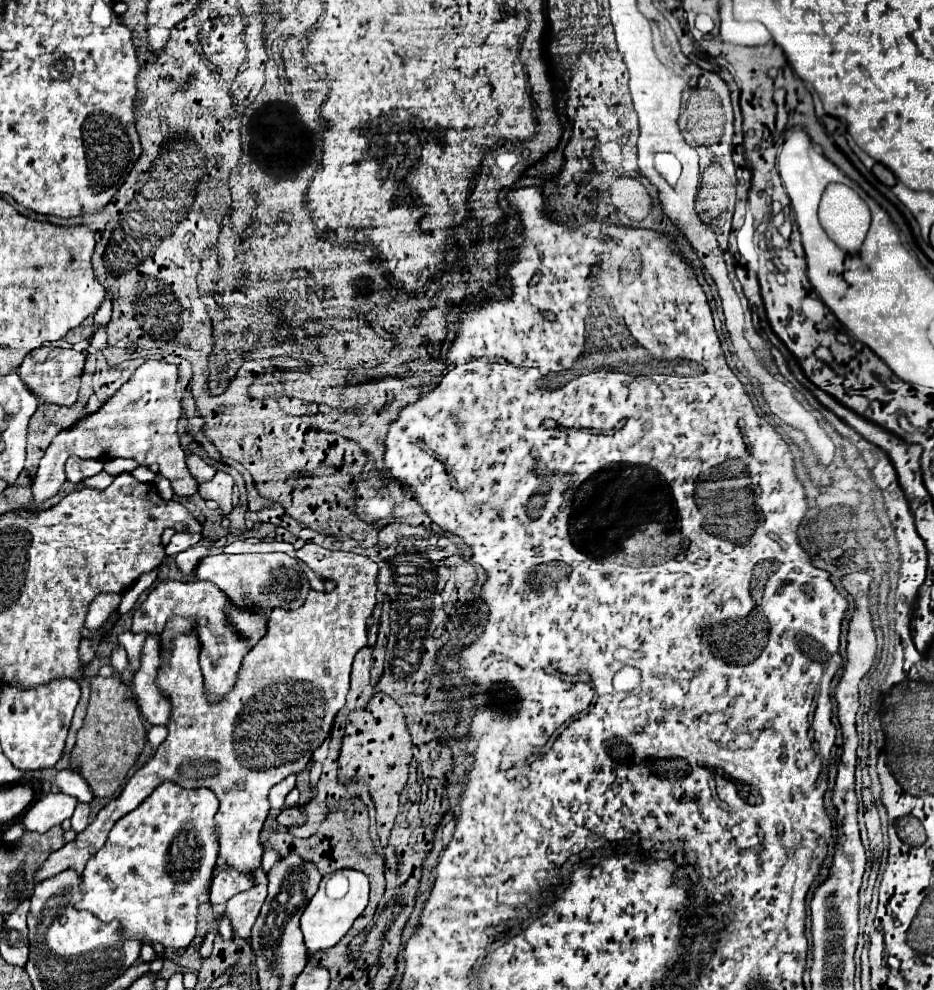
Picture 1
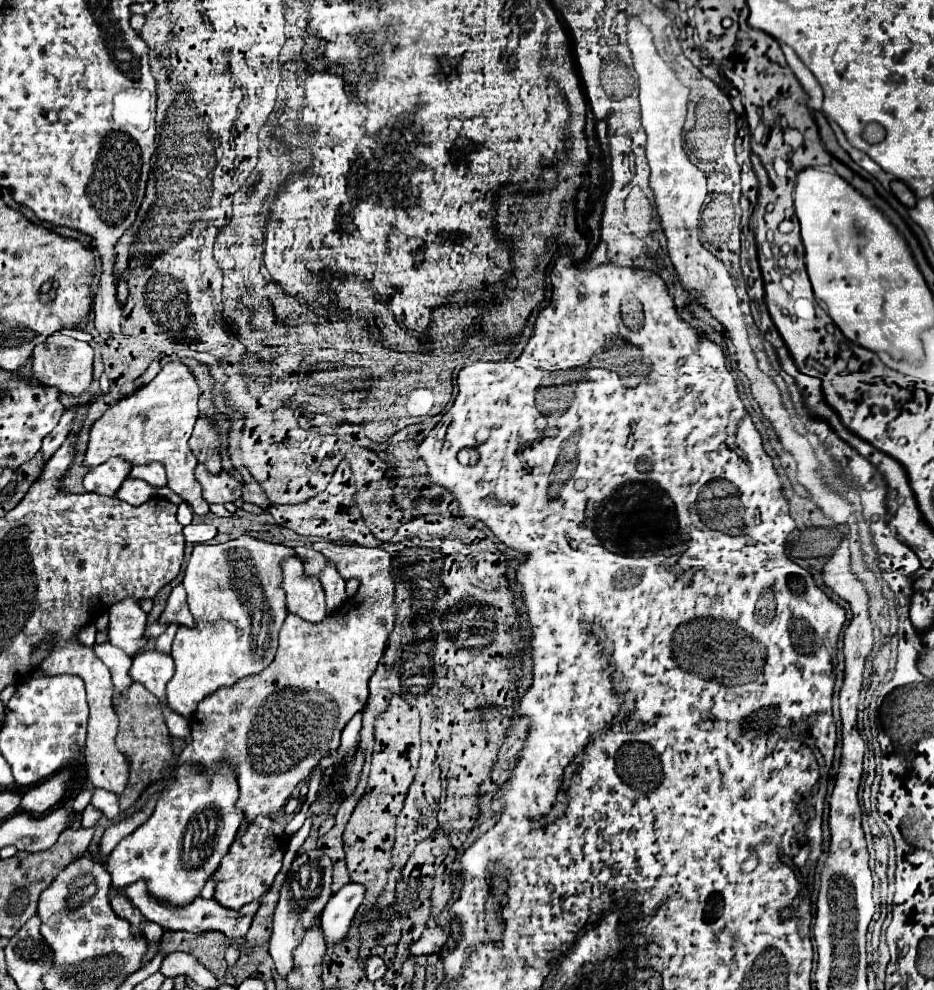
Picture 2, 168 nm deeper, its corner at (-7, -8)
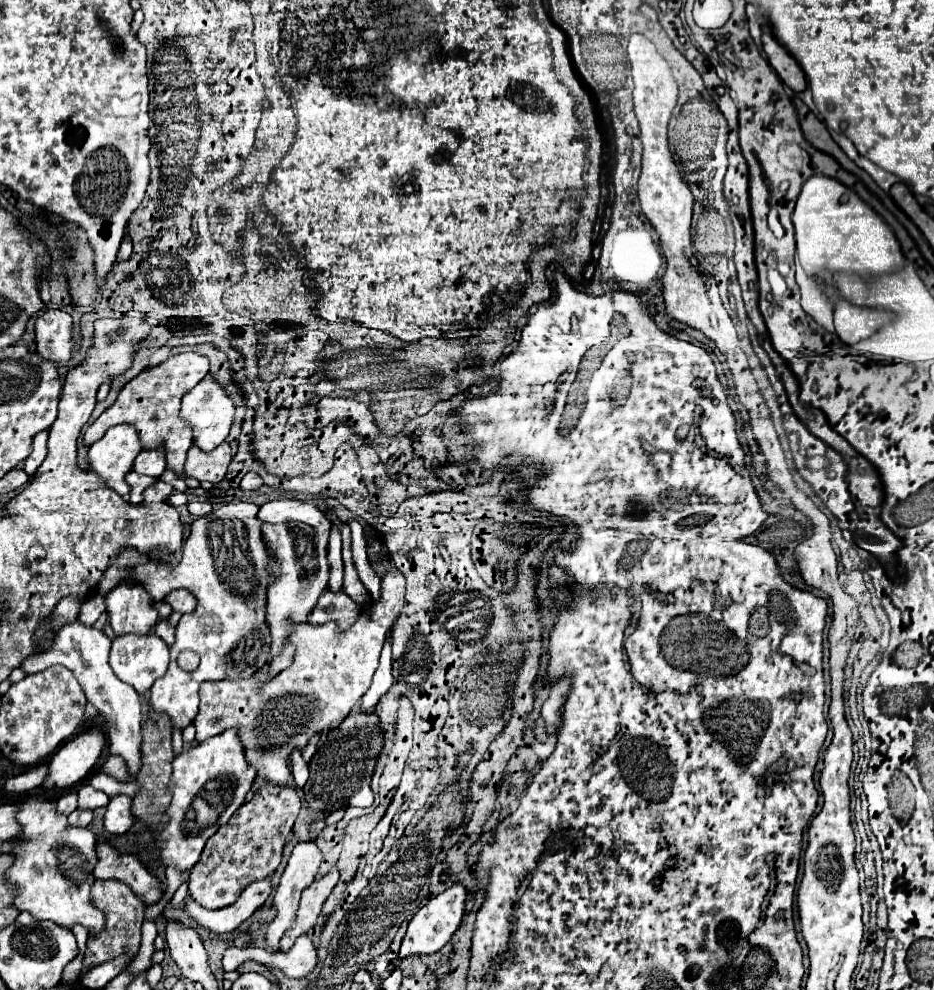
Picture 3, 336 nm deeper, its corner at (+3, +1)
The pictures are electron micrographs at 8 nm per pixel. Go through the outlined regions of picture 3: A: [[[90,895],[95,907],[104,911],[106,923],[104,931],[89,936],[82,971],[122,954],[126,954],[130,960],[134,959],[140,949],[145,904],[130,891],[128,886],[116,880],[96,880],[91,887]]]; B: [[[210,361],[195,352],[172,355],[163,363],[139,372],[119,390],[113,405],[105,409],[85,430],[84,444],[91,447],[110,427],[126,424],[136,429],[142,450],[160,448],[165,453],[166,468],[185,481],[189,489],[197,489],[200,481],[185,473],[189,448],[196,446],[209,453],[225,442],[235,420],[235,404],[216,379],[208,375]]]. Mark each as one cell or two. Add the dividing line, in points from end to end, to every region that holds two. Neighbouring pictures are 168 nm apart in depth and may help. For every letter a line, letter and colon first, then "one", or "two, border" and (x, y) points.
A: one
B: two, border (207, 373), (180, 400), (179, 416), (189, 425), (192, 434), (192, 445)

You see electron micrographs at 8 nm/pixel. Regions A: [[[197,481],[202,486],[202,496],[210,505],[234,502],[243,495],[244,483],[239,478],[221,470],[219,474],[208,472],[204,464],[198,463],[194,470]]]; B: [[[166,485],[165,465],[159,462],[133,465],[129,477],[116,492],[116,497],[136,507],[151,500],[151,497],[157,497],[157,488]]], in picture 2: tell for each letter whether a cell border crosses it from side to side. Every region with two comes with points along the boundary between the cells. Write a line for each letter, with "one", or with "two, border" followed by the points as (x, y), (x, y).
A: one
B: two, border (129, 477), (143, 479), (156, 488)

